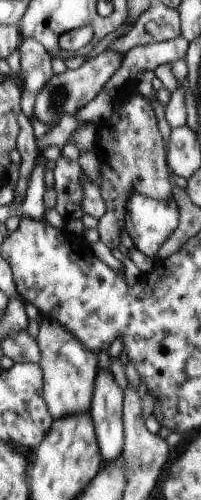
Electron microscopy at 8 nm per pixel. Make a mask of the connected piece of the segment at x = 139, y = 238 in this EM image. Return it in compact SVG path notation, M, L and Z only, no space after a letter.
M133 193L126 197L122 228L145 257L158 259L158 249L178 224L176 201L156 200Z

